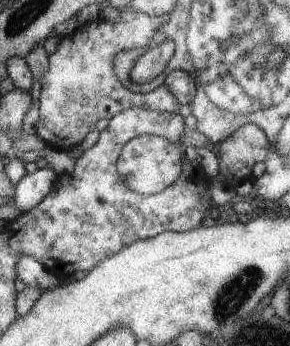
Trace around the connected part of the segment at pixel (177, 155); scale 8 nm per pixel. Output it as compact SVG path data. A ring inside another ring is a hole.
M144 134L133 138L124 146L117 167L123 182L133 191L144 195L155 195L167 189L180 176L183 156L182 147L174 146L168 139Z

